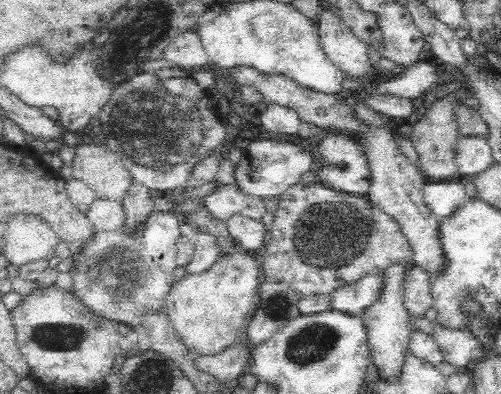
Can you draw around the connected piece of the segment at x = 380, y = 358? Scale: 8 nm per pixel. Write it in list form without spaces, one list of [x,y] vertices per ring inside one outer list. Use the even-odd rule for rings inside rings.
[[[393,265],[384,269],[387,281],[383,293],[379,301],[365,309],[361,316],[368,334],[369,360],[377,367],[379,377],[382,378],[395,377],[402,365],[403,355],[408,350],[411,332],[409,332],[408,311],[402,302],[402,277],[406,269],[405,265]]]

